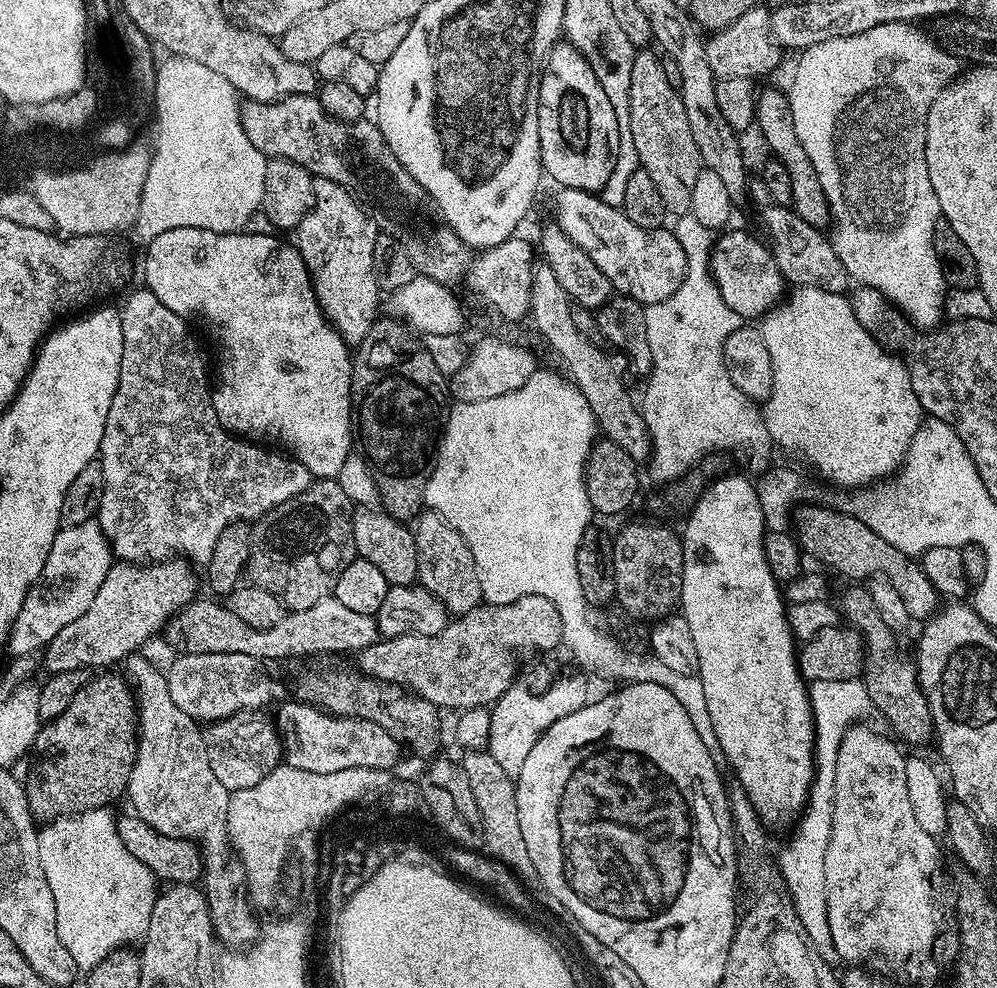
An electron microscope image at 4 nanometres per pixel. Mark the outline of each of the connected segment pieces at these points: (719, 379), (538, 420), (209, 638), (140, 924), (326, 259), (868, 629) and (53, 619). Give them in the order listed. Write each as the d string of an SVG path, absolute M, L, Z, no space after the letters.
M691 214L679 215L677 220L674 231L686 255L686 274L678 290L670 298L649 304L644 310L646 342L650 342L652 359L652 371L646 377L648 389L644 392L644 404L642 400L644 421L652 440L652 455L646 461L648 476L656 484L675 485L697 467L696 463L707 452L712 452L715 448L730 448L736 444L745 466L749 468L747 471L759 478L773 467L774 445L766 430L761 405L742 394L738 386L734 386L728 368L724 365L724 343L732 331L741 327L742 318L734 314L730 306L726 306L711 276L711 252L715 247L716 236L713 229L704 226Z
M538 370L525 384L510 394L502 394L498 398L486 398L482 402L470 402L469 404L463 402L453 403L453 408L448 412L448 421L442 424L442 435L438 440L438 451L432 466L430 482L426 482L425 505L431 511L439 514L450 526L454 526L454 530L458 530L458 534L462 534L466 546L470 546L470 554L474 554L474 566L478 570L478 582L482 586L482 594L487 603L505 604L506 602L514 602L523 596L550 598L550 602L558 610L558 618L562 618L563 647L565 649L568 647L568 652L576 659L578 667L585 668L585 670L580 670L583 670L585 673L593 672L594 675L601 676L604 680L620 680L616 682L627 682L629 684L650 682L658 686L666 686L666 690L670 690L670 694L674 694L674 698L678 698L678 702L682 702L682 707L686 709L686 714L690 714L690 722L694 725L694 730L698 730L698 738L702 738L702 742L712 753L719 753L718 738L714 738L714 725L710 722L710 710L706 706L706 690L702 690L702 682L699 675L677 674L674 670L670 670L670 666L665 666L664 663L658 662L658 658L654 655L629 652L615 636L604 630L599 632L596 629L595 622L588 617L590 605L588 605L586 598L582 594L582 582L578 582L578 562L576 559L578 558L578 546L582 542L582 534L590 527L593 523L592 519L594 519L590 498L586 494L584 467L588 461L590 450L598 439L598 429L596 427L596 419L586 402L586 398L582 398L582 394L577 390L571 379L565 378L563 375L561 376L556 372Z
M335 595L327 596L326 598L322 598L321 601L316 602L313 606L310 606L307 610L300 610L294 612L285 613L285 616L282 618L282 622L278 622L277 625L268 627L266 630L258 630L256 627L246 625L246 622L242 621L242 619L238 618L236 614L232 612L229 607L224 607L218 603L215 599L212 600L203 600L203 598L197 598L189 603L186 607L183 608L182 611L176 612L175 615L168 620L165 625L164 638L167 638L170 645L176 648L175 651L185 655L192 655L194 653L238 653L238 654L247 654L251 657L258 658L259 660L263 660L265 662L271 662L271 660L280 660L286 656L304 656L306 654L326 654L328 652L348 652L353 650L353 652L359 652L362 649L365 649L366 646L370 646L380 638L379 628L377 626L377 622L375 617L355 613L354 610L349 610L342 602L338 602Z
M95 808L94 810L77 812L74 816L61 816L59 820L47 821L38 832L40 837L38 854L42 858L42 870L50 882L50 894L54 894L54 910L58 914L58 938L62 938L62 946L66 946L66 950L70 950L70 958L74 958L76 967L80 970L90 970L94 966L98 966L98 962L102 962L102 958L106 958L106 954L119 948L135 945L135 940L136 943L143 941L150 926L150 914L154 914L154 902L158 895L156 875L144 866L134 854L130 854L130 850L126 850L126 846L116 829L116 816L110 813L108 808Z
M316 178L313 179L312 189L312 208L302 218L300 227L295 229L294 243L306 262L312 279L312 289L316 291L316 300L320 304L320 309L324 311L324 317L335 326L338 334L348 345L358 346L362 338L370 334L373 324L378 319L376 311L382 308L382 289L376 282L374 270L374 242L378 228L373 217L365 209L365 213L360 209L361 201L338 182Z
M852 586L838 599L838 611L851 627L864 639L864 670L862 679L873 709L884 715L884 720L893 728L891 731L905 745L924 744L933 739L932 714L928 709L928 700L924 696L924 687L920 684L918 664L915 659L908 660L904 652L896 645L897 633L884 623L880 613L872 607L872 599L867 587Z
M95 519L82 522L82 526L61 528L54 538L54 546L50 546L50 554L46 554L42 574L32 583L22 602L22 610L18 610L18 618L14 622L12 633L8 635L7 651L12 652L13 657L18 657L31 656L47 648L54 634L58 634L58 630L63 630L70 626L70 622L74 622L74 618L86 614L90 602L94 602L94 594L98 594L98 586L102 586L102 578L106 578L113 563L112 546Z

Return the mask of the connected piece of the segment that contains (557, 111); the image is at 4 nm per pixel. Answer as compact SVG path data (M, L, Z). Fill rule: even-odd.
M557 42L548 51L547 61L540 73L540 89L536 97L538 98L540 162L543 171L547 175L549 172L557 180L560 188L599 193L610 178L616 148L620 144L618 118L614 118L614 106L610 106L610 98L606 98L598 78L594 78L594 70L590 70L590 62L586 62L584 55L573 44Z

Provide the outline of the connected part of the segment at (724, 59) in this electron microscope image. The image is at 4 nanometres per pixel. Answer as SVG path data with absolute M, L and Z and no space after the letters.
M757 6L746 10L742 18L735 20L730 26L719 28L707 37L704 45L706 58L710 62L710 70L717 80L726 78L746 78L752 80L756 76L768 76L780 64L782 49L772 36L769 9Z

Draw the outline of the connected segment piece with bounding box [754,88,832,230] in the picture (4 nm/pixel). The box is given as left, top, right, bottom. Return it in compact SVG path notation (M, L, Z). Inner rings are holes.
M768 88L759 93L756 98L755 127L760 127L760 136L768 143L768 148L773 157L786 166L786 174L790 174L792 187L791 207L810 226L824 230L829 227L832 220L832 208L828 204L828 196L820 184L820 175L814 170L814 162L810 154L802 147L802 141L794 130L794 118L790 114L790 102L783 91Z

